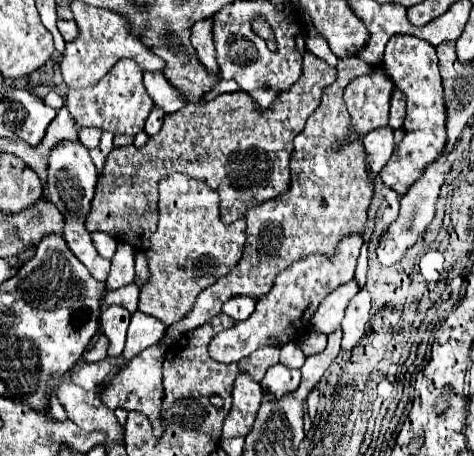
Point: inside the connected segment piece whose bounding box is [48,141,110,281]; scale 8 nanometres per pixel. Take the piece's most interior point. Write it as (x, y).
(72, 177)

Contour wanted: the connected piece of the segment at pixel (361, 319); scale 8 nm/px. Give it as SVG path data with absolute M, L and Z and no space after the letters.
M360 289L358 295L352 297L352 301L348 303L346 307L346 315L342 319L342 331L344 331L344 337L342 337L342 349L346 351L346 343L348 343L348 335L346 335L346 323L350 329L358 329L358 339L356 343L362 339L364 335L364 327L366 327L366 321L368 321L368 313L370 313L370 295L366 289Z

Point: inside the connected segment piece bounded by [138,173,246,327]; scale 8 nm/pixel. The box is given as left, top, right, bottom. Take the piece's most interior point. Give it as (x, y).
(192, 249)

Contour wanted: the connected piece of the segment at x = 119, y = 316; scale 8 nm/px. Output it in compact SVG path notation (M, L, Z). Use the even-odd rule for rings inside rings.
M108 305L100 315L100 325L104 335L110 339L108 357L120 357L124 351L126 341L126 329L130 323L130 313L126 313L126 307L120 305Z

